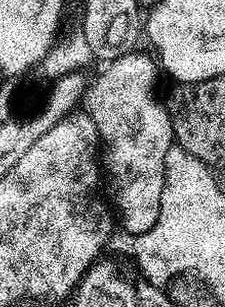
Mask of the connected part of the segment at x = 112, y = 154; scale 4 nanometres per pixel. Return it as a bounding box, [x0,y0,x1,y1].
[86,49,174,237]

